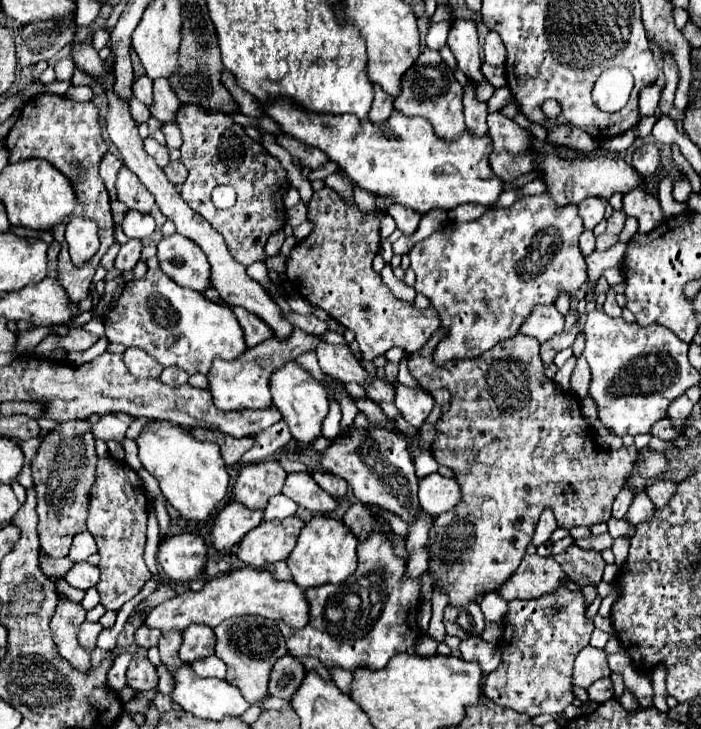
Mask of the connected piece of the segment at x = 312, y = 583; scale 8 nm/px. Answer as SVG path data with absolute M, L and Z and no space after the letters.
M317 515L301 531L293 553L287 557L293 581L301 589L319 587L325 583L343 583L357 569L357 537L343 525L343 521Z

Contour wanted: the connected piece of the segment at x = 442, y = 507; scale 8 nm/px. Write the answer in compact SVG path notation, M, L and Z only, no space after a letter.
M431 473L419 481L419 503L431 515L437 517L453 509L461 499L461 489L455 479Z

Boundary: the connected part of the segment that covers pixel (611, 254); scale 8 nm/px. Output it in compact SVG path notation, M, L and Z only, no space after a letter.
M619 242L606 251L595 250L591 255L585 257L588 274L587 294L595 287L606 269L621 265L626 249L627 243Z

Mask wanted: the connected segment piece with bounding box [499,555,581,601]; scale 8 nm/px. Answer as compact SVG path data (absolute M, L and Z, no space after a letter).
M525 555L513 577L503 583L499 595L505 601L537 599L541 595L555 593L555 589L559 589L561 585L567 591L581 591L581 587L563 573L553 557Z

